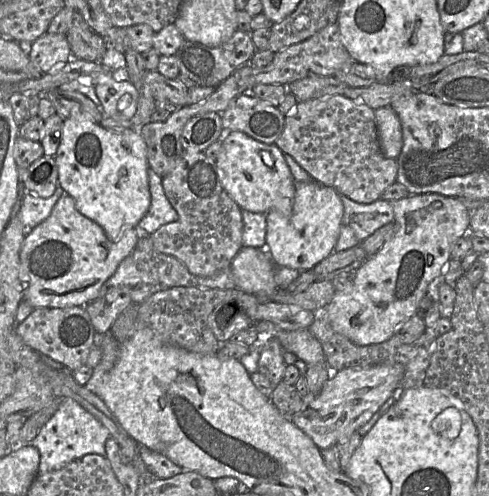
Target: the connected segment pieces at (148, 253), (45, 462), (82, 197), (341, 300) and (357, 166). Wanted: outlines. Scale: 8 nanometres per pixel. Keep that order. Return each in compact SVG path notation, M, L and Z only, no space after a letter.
M140 233L140 238L132 253L118 266L114 275L101 287L99 296L103 297L114 287L127 287L133 304L140 305L153 294L173 287L197 287L212 289L234 289L235 283L230 270L223 270L212 277L191 274L177 258L155 250L150 235Z
M64 398L56 412L40 429L31 443L20 442L20 446L32 445L40 453L38 474L59 470L72 461L87 454L106 456L105 443L110 437L109 430L91 413L72 398Z
M72 109L69 117L63 121L61 141L54 160L58 168L59 186L74 199L76 209L83 216L102 227L109 241L117 242L126 228L137 228L148 212L151 203L149 164L147 146L140 132L111 132L89 120L78 109Z
M426 193L418 195L408 195L407 197L400 199L398 201L388 201L392 204L395 224L395 230L392 237L378 250L373 256L368 257L368 259L363 263L363 265L356 270L352 276L352 283L350 288L342 291L335 292L332 300L326 306L321 309L325 309L329 322L333 330L346 338L348 338L353 343L365 346L371 344L378 344L390 339L398 327L416 314L419 308L419 301L427 293L429 284L437 277L443 274L448 261L450 260L450 252L454 243L461 237L465 236L469 232L469 222L471 211L465 206L465 204L455 197L446 197L440 194Z
M331 95L298 102L285 116L282 134L275 145L292 158L316 182L334 188L357 203L370 204L380 199L387 187L396 182L397 161L386 157L380 147L375 110L344 95Z

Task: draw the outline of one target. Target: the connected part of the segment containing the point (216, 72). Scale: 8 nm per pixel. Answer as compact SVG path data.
M236 31L233 36L218 47L208 47L200 43L185 40L176 53L180 74L193 80L201 87L217 87L236 69L248 63L256 48L248 32Z

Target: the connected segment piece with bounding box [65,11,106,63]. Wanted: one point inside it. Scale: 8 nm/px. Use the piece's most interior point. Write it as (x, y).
(85, 44)

